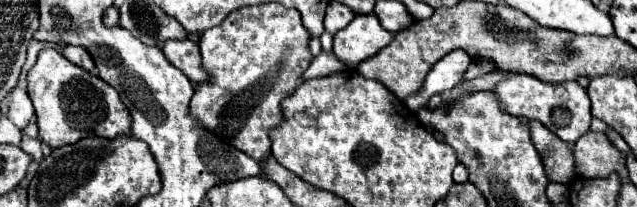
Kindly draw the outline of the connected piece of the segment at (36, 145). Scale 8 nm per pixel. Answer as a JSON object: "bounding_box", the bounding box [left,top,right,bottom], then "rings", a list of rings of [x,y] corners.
{"bounding_box":[19,135,41,163],"rings":[[[23,135],[23,141],[21,141],[21,145],[19,145],[19,147],[21,147],[25,153],[33,155],[37,163],[41,161],[41,141],[35,141],[35,139],[29,139],[29,137],[25,137],[25,135]]]}

